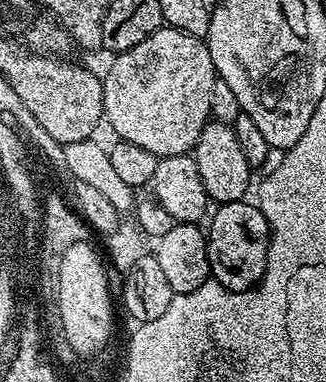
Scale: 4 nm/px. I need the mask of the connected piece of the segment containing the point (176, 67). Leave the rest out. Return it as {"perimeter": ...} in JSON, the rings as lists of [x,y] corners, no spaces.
{"perimeter":[[[162,28],[112,60],[109,71],[103,74],[103,118],[117,133],[116,137],[122,142],[139,144],[139,148],[147,148],[147,152],[155,152],[158,158],[190,153],[203,128],[211,121],[211,88],[215,88],[218,78],[204,41],[187,32]]]}

